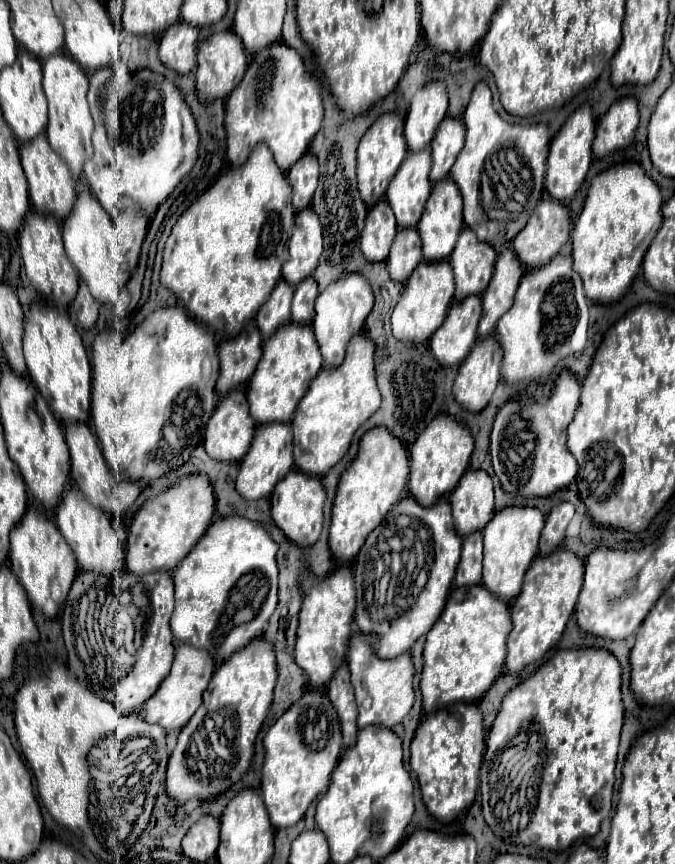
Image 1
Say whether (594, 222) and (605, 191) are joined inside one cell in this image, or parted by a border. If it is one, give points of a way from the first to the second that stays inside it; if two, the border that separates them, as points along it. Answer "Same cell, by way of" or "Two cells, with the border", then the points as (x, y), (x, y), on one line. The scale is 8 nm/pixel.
Same cell, by way of (602, 208)

